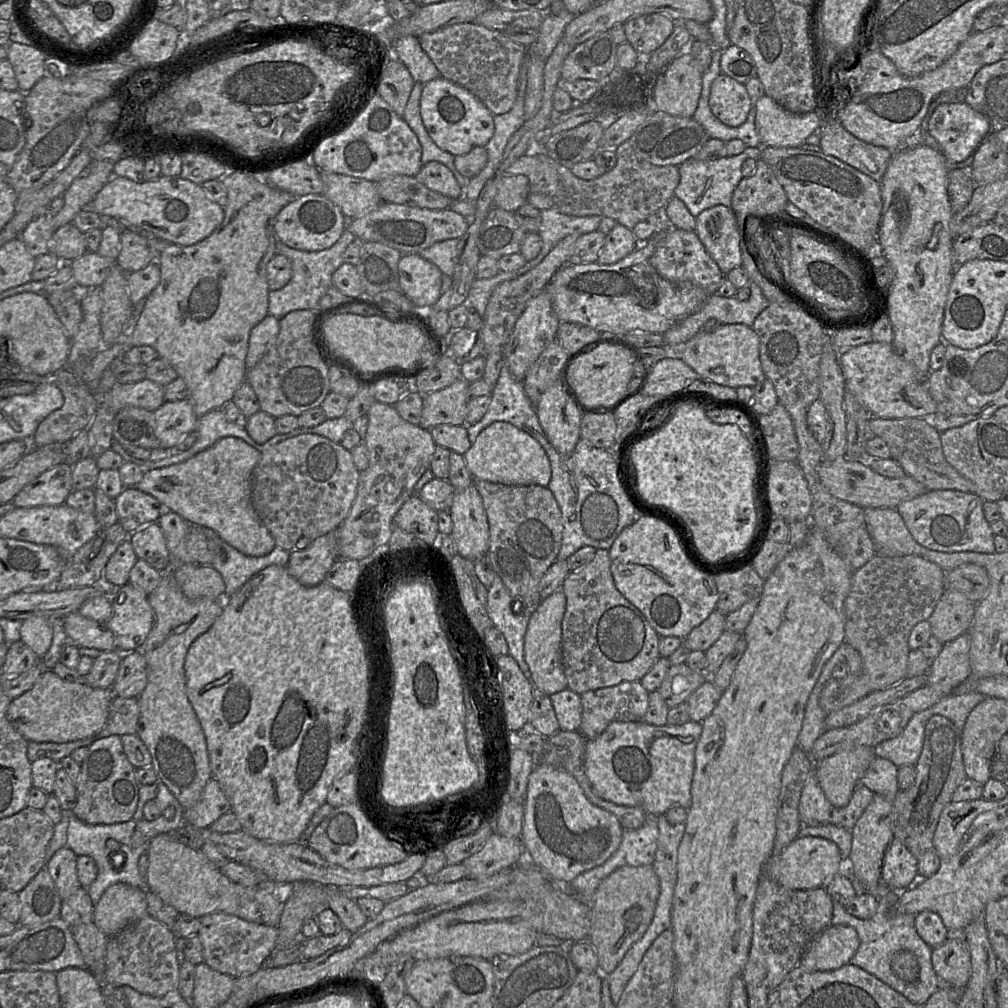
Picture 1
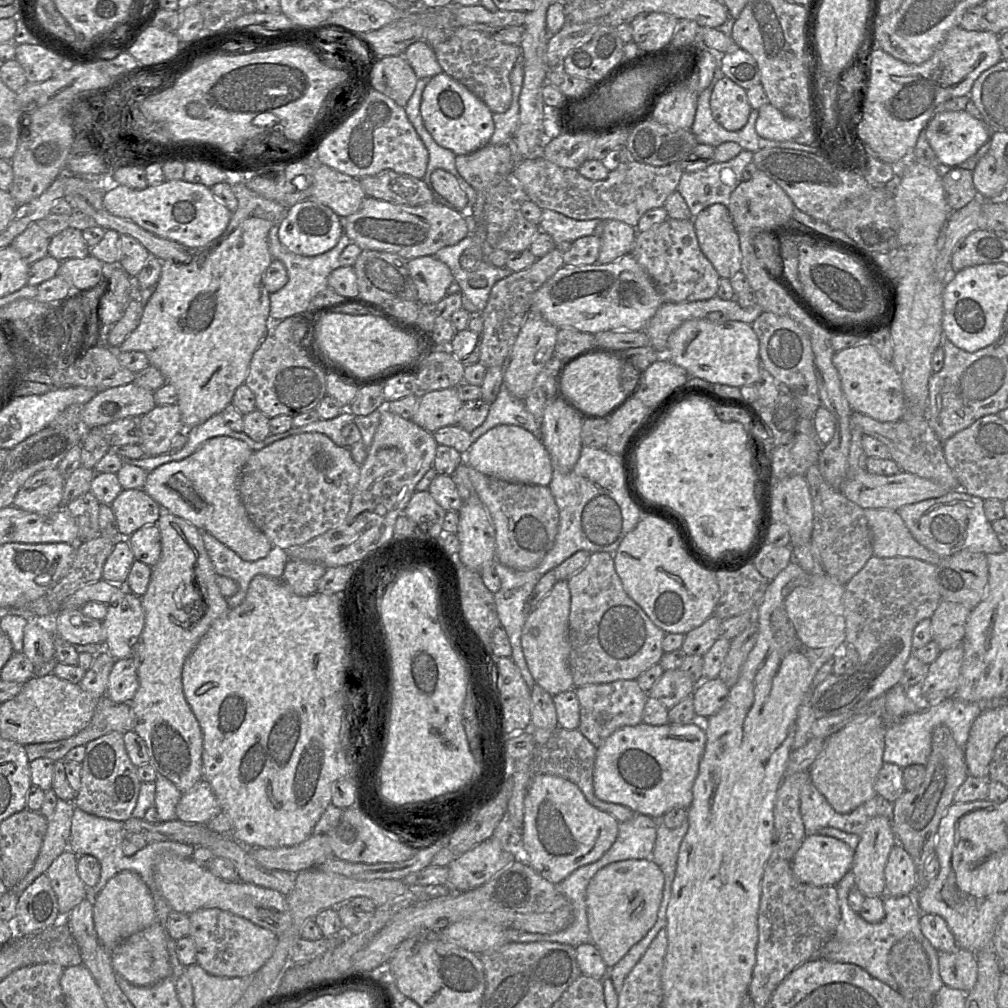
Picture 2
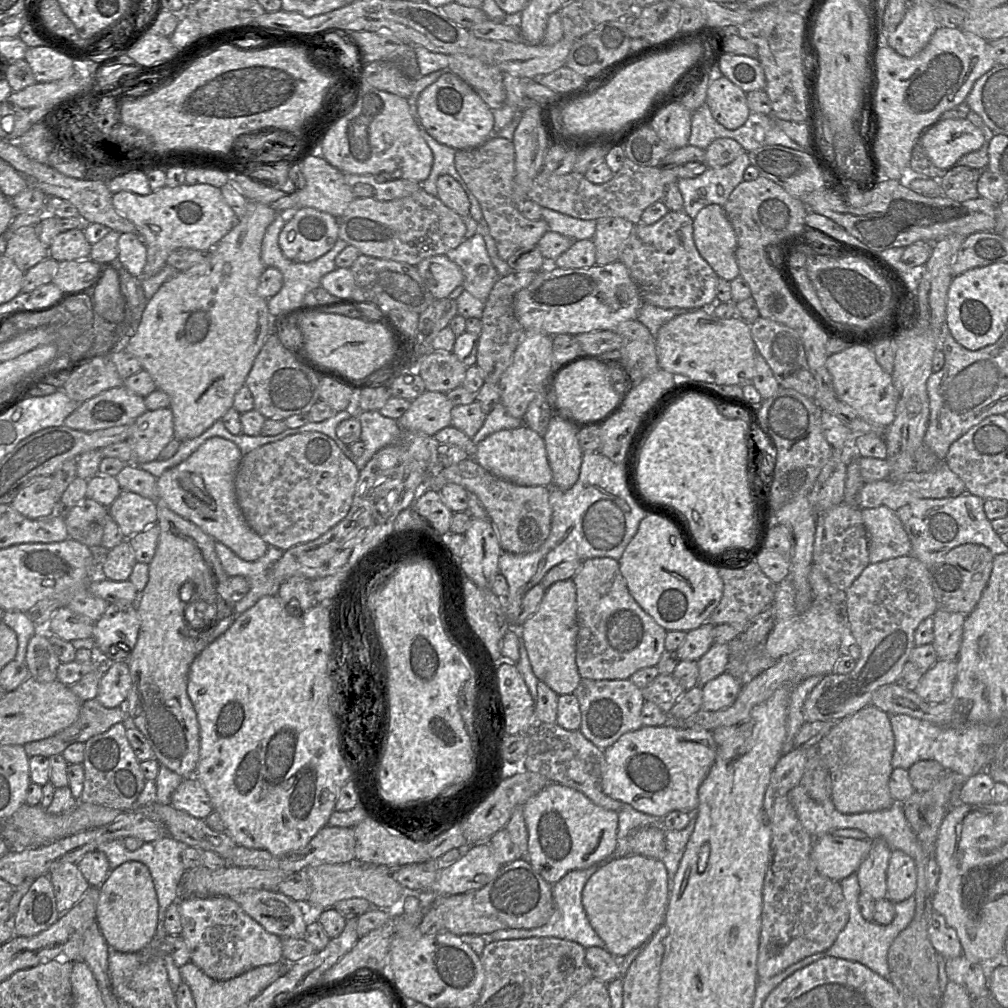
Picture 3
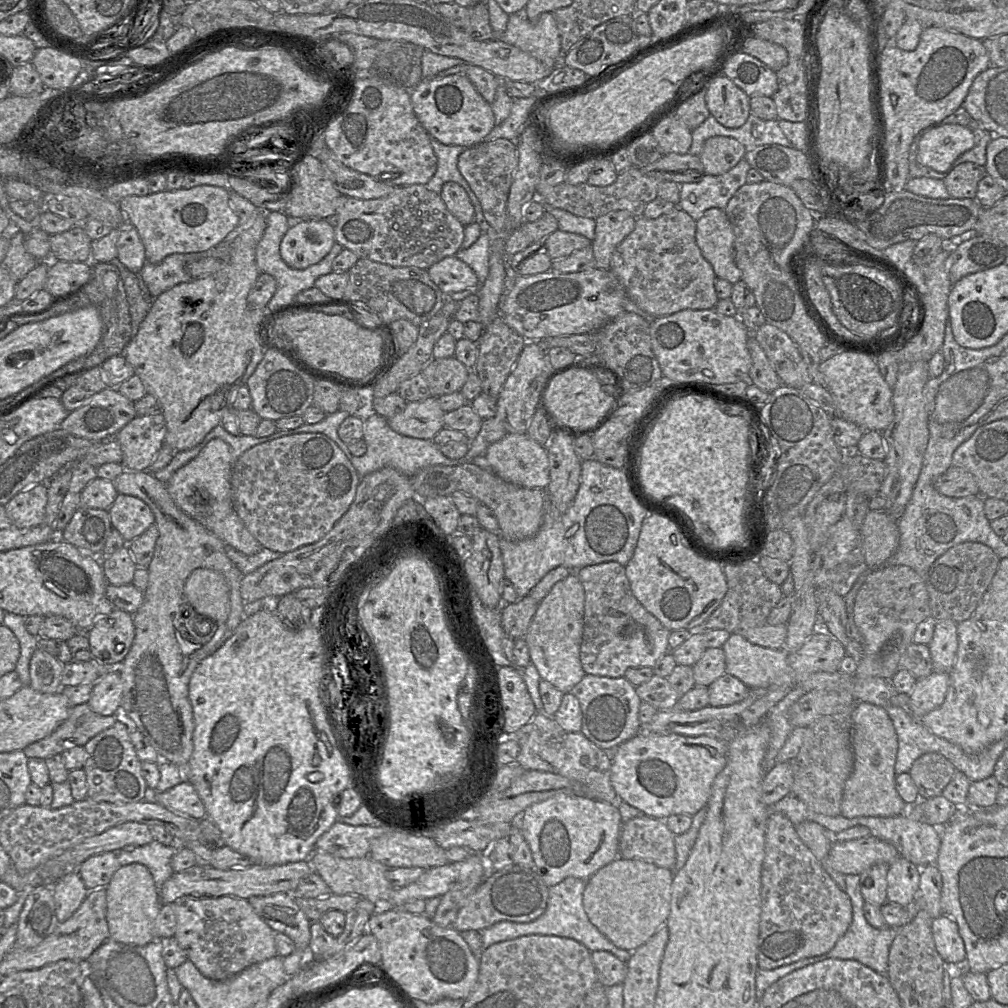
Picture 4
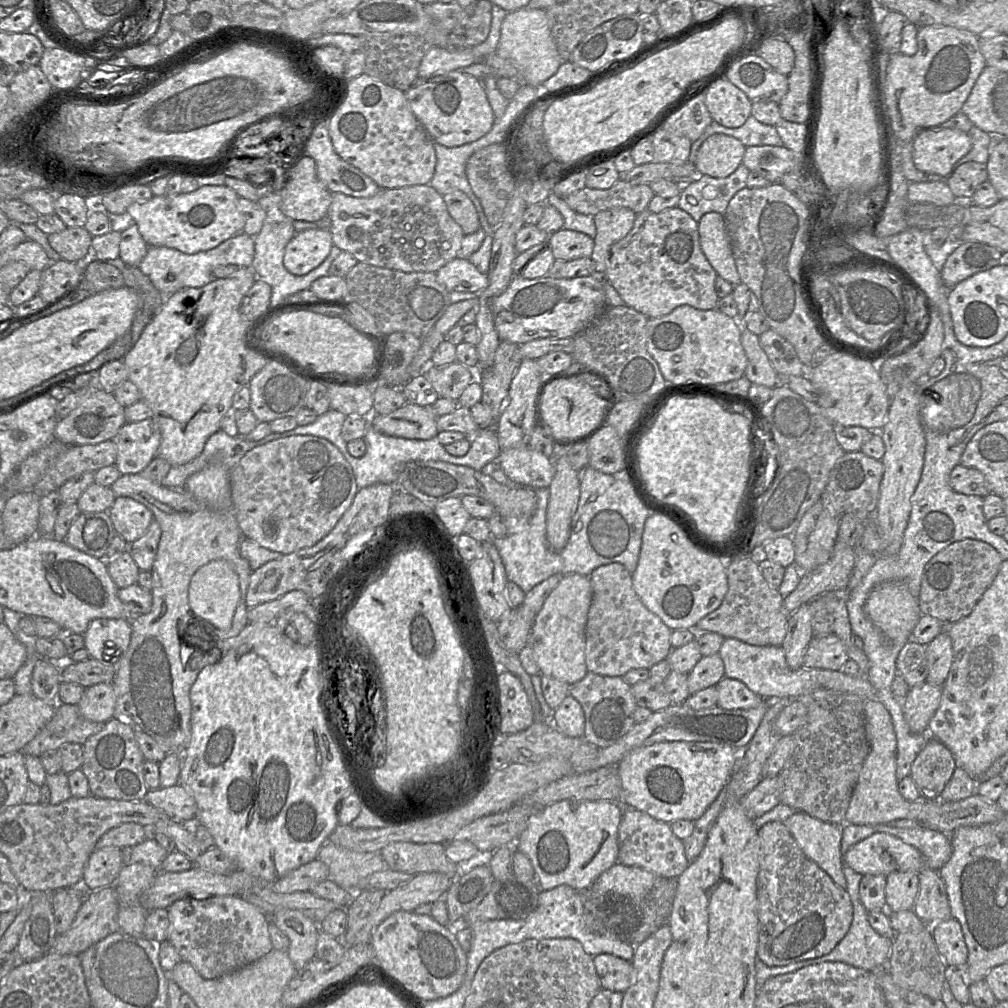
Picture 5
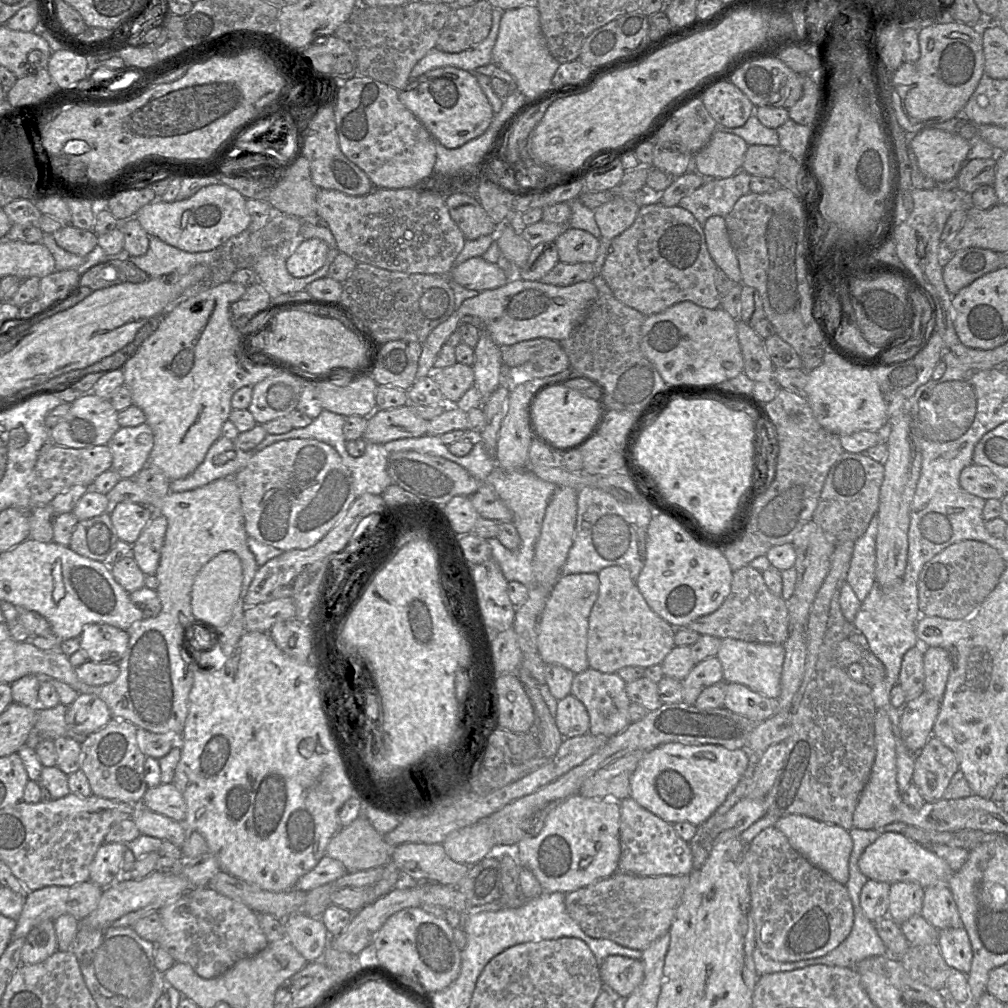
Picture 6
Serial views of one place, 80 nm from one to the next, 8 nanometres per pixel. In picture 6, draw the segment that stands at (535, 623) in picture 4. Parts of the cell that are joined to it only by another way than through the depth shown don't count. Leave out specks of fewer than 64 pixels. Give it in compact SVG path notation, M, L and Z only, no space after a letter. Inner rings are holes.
M596 573L560 575L550 591L537 625L537 652L545 664L559 664L574 674L586 670L588 620L599 591Z

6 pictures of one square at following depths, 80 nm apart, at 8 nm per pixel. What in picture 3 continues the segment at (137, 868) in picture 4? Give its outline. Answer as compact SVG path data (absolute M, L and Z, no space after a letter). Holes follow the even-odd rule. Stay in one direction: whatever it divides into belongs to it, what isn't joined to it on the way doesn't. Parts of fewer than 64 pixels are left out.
M126 862L110 872L98 888L96 922L109 948L136 953L155 940L158 900L149 869L141 862Z

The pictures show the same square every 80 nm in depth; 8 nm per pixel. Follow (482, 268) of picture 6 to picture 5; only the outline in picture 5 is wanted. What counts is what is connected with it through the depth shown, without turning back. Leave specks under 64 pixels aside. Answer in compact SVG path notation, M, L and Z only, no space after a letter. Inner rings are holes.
M454 258L435 273L436 280L448 292L478 292L488 284L487 274L483 274L468 260Z

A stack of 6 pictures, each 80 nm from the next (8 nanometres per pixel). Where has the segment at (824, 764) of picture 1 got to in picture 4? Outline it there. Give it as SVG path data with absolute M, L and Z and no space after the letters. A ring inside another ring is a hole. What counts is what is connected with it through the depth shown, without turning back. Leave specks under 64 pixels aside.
M857 702L852 711L852 747L854 768L845 783L841 815L891 817L904 813L908 806L895 787L897 734L885 708L869 702Z

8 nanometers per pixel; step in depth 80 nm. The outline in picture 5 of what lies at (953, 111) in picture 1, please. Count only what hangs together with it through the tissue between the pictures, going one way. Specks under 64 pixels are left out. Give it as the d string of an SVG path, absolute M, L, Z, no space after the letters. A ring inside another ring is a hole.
M926 129L912 140L915 167L926 173L948 177L954 164L971 150L968 133L957 129Z

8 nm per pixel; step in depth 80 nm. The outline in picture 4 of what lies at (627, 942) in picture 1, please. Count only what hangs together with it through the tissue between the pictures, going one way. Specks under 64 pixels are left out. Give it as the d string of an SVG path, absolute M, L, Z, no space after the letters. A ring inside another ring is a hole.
M617 857L599 869L586 881L583 893L583 906L591 923L618 948L629 952L645 944L663 925L670 912L671 892L674 873L641 859Z

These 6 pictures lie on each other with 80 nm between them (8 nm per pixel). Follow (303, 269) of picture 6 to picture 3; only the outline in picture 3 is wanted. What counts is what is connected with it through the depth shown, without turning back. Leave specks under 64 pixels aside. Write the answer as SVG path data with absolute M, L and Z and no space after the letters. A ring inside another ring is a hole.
M296 208L289 213L278 245L282 253L294 262L311 262L333 248L338 237L336 217L315 208Z

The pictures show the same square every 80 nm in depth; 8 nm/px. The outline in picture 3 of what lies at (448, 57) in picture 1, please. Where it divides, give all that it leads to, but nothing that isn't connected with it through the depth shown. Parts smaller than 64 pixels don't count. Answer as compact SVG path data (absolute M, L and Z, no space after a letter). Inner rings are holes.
M453 54L449 55L448 70L469 84L491 110L504 105L504 73L498 67L465 54Z

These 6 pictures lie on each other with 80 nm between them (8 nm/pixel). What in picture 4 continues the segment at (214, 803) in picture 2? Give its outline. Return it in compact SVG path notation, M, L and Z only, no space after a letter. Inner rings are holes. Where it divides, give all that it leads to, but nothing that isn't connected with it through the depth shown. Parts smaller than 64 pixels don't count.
M185 778L181 783L164 792L156 792L154 802L173 812L181 813L197 820L201 820L206 816L202 800L194 786Z

